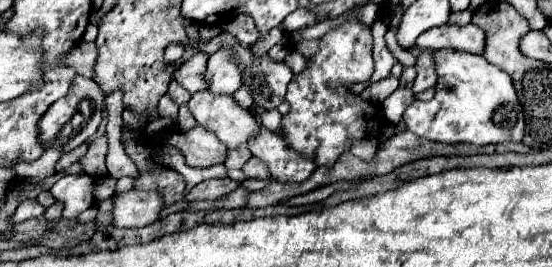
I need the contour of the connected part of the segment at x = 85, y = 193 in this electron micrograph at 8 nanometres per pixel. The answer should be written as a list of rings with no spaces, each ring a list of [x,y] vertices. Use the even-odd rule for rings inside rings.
[[[74,174],[60,178],[49,190],[56,201],[64,204],[64,218],[78,218],[80,212],[94,206],[94,186],[96,180],[90,174]]]

